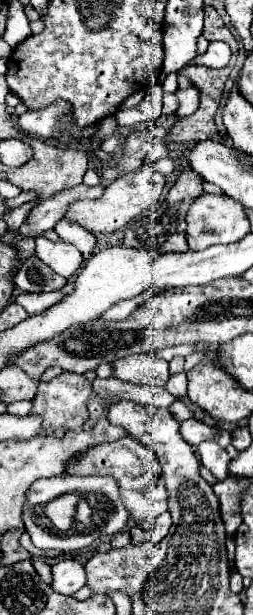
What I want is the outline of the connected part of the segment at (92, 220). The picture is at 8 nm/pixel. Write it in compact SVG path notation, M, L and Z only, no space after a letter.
M142 166L138 172L126 174L118 180L114 180L112 184L108 184L100 198L96 198L96 200L78 200L76 204L70 204L64 218L66 220L76 220L76 224L80 224L82 228L86 228L88 232L94 232L94 234L116 232L122 226L126 226L134 216L138 216L140 212L154 206L162 196L164 184L166 184L166 180L158 170L154 170L152 166Z

